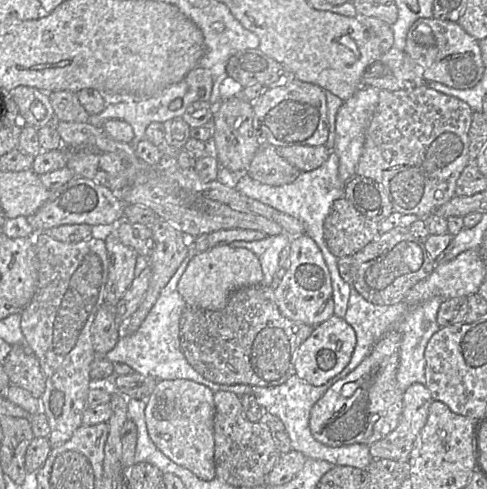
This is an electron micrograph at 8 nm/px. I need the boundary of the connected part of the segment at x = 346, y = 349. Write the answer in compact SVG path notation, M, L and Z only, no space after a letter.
M333 315L315 326L311 335L296 350L295 374L313 386L322 386L348 365L355 346L356 334L353 328L344 318Z

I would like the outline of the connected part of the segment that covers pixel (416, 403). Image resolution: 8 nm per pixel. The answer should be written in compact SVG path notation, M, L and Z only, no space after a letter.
M414 383L403 392L403 408L394 430L369 446L372 459L407 462L413 444L426 423L433 398L425 384Z

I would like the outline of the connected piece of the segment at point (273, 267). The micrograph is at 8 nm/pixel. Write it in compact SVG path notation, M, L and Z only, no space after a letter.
M282 233L275 236L267 236L262 240L251 242L233 241L229 245L236 248L245 248L253 252L261 265L263 272L263 282L261 285L270 286L279 266L280 252L289 246L290 236Z

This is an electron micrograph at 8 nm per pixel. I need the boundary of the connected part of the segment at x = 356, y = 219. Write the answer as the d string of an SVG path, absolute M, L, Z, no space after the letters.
M345 198L336 200L324 220L324 240L337 258L352 255L377 239L379 224L357 211Z

